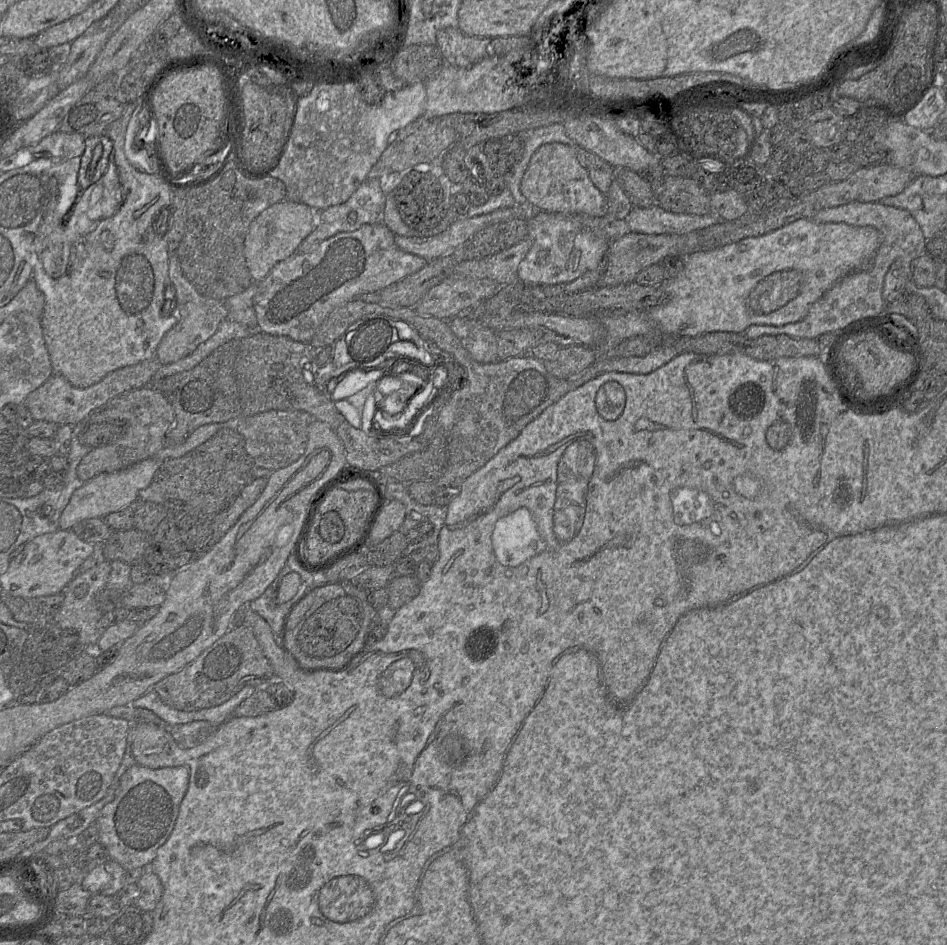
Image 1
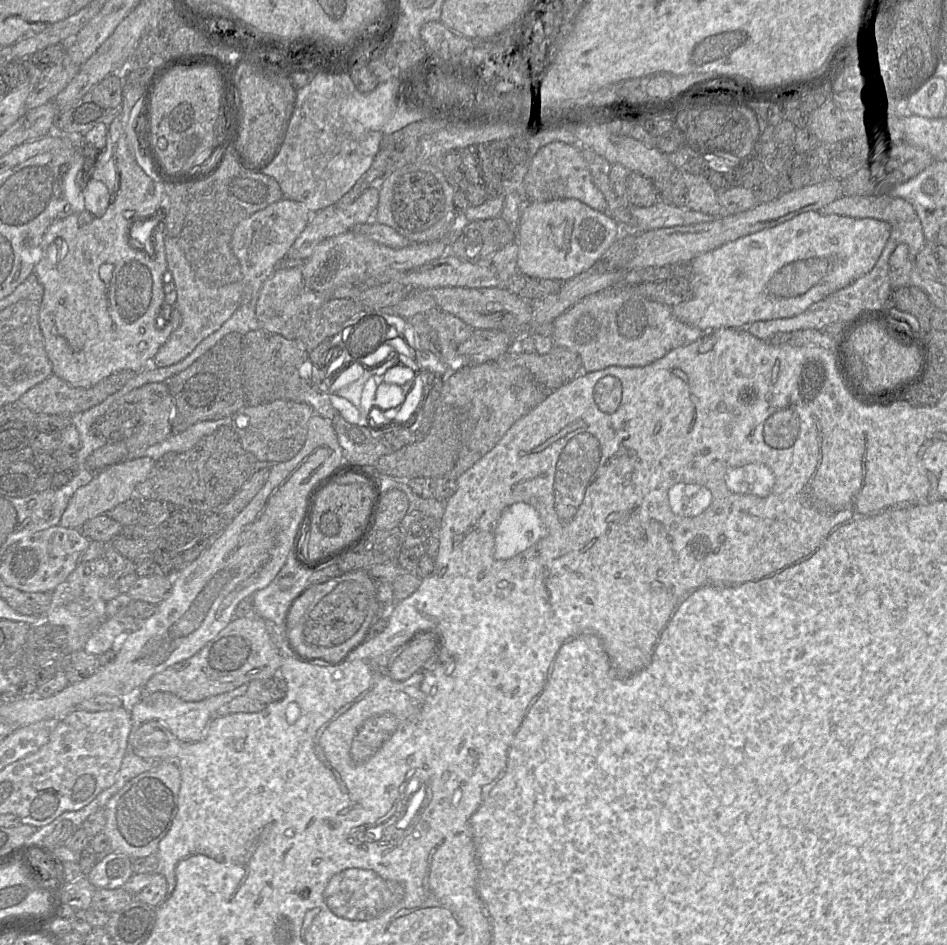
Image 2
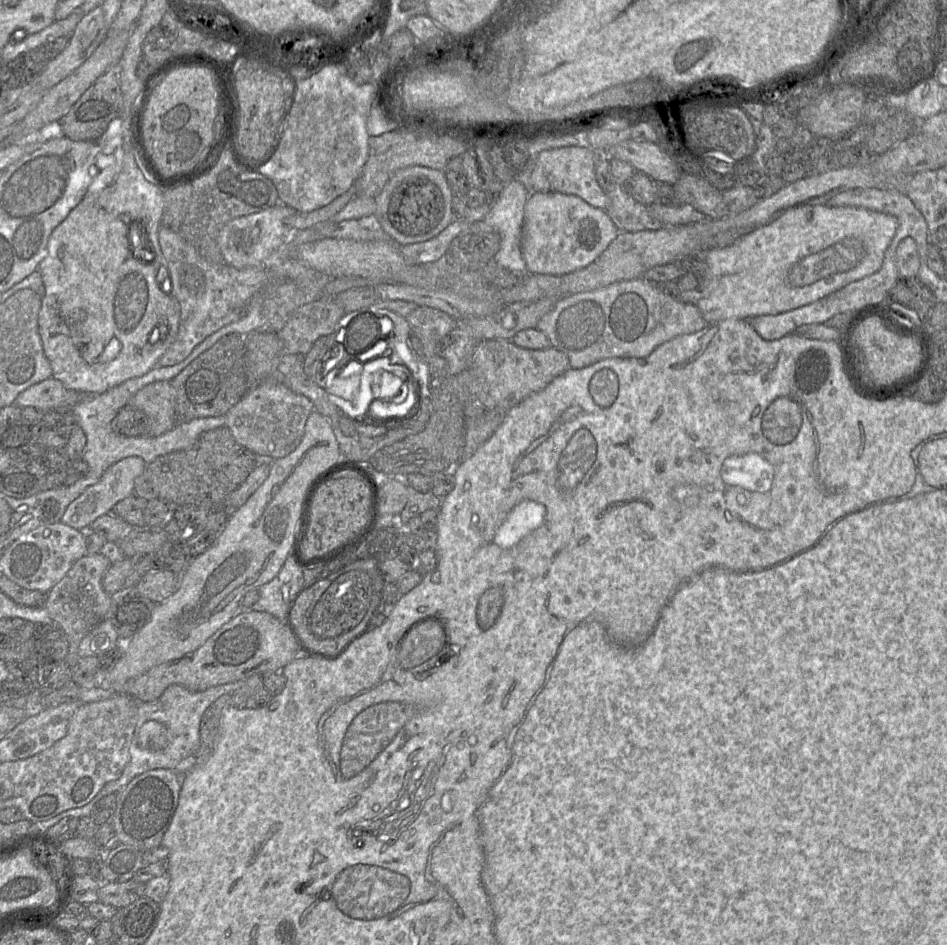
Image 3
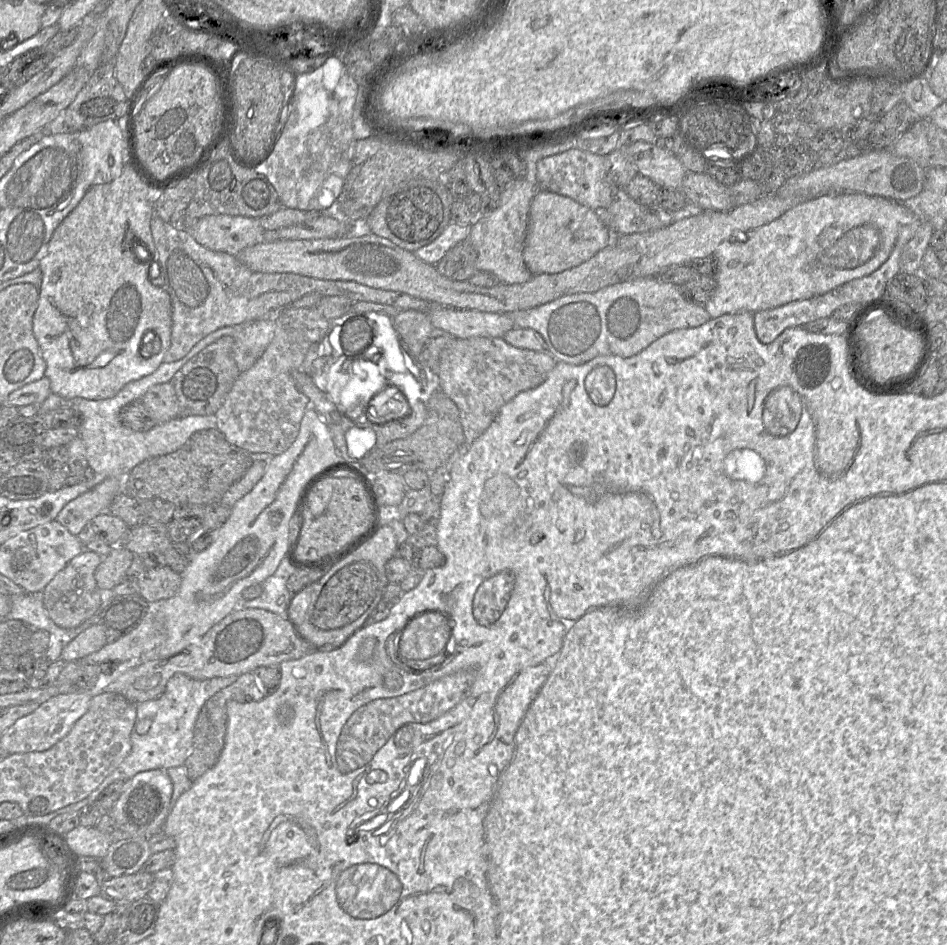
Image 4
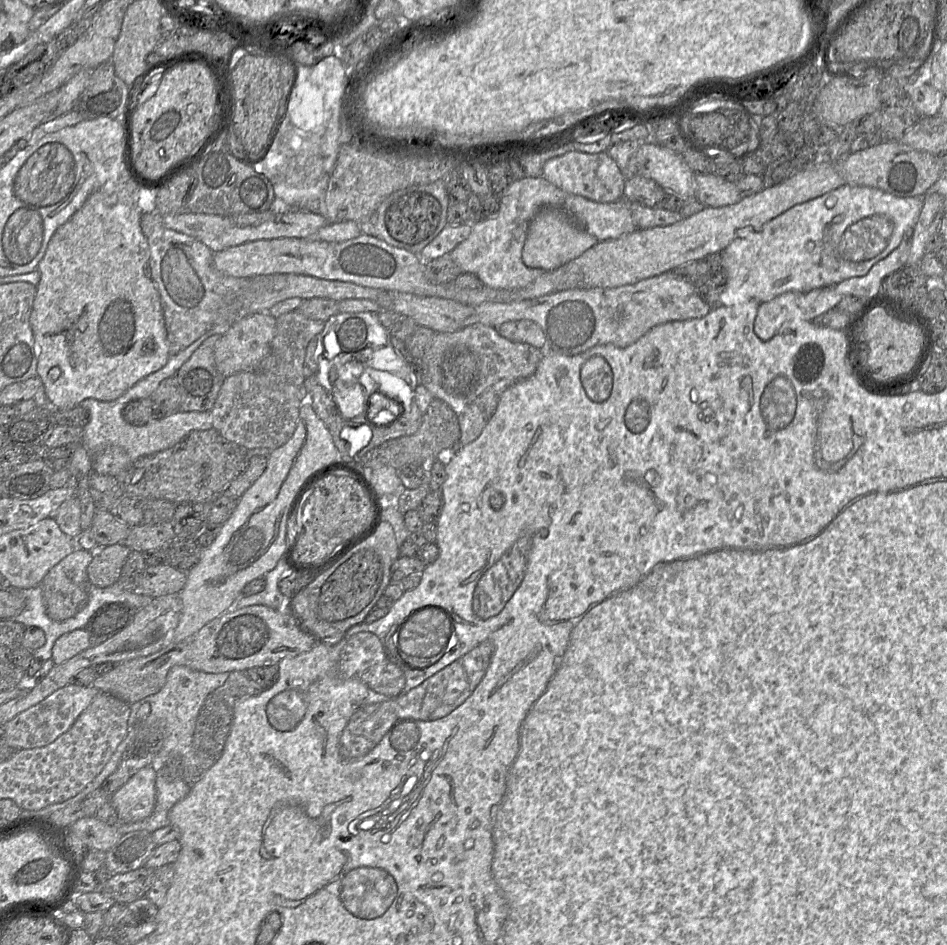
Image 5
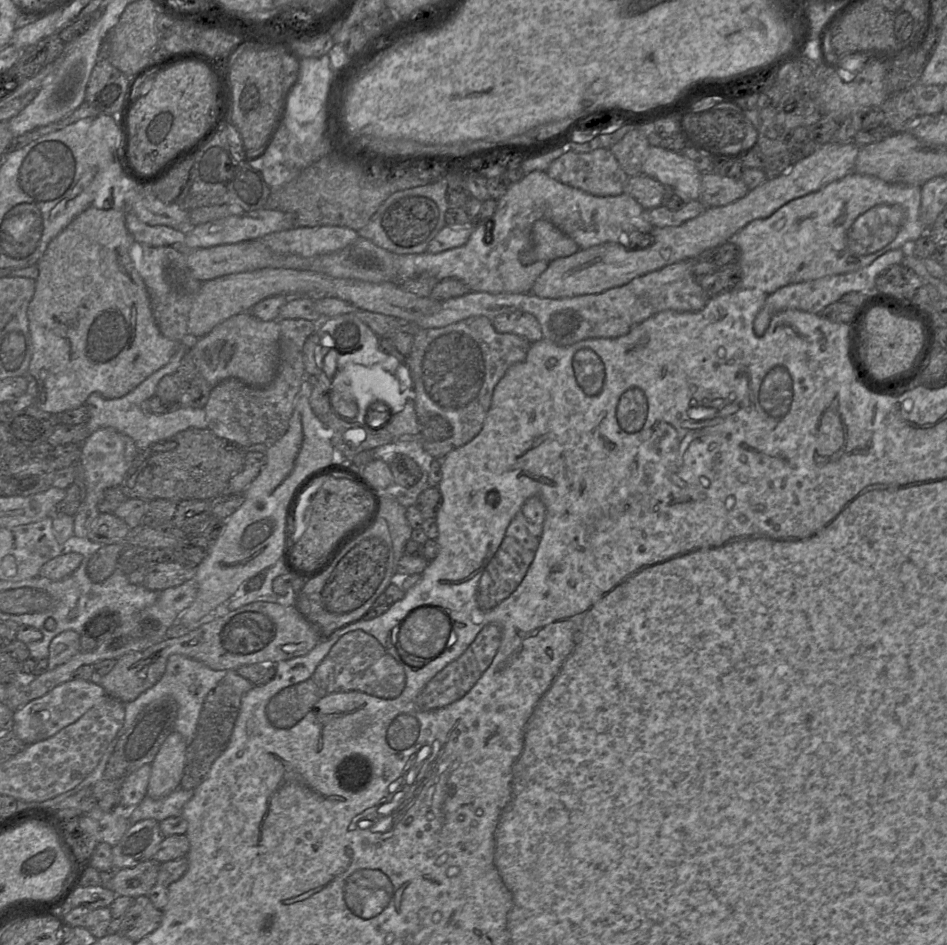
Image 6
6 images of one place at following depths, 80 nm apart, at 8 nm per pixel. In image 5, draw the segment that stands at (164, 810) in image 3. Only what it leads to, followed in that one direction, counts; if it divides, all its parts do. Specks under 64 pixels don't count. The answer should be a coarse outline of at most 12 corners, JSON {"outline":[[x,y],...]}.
{"outline":[[156,769],[138,770],[111,796],[119,820],[138,822],[156,803]]}

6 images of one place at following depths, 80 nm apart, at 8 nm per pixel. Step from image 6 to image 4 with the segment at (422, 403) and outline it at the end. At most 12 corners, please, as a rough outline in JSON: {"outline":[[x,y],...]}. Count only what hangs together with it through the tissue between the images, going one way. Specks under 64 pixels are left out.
{"outline":[[503,338],[456,339],[439,388],[463,450],[557,360]]}

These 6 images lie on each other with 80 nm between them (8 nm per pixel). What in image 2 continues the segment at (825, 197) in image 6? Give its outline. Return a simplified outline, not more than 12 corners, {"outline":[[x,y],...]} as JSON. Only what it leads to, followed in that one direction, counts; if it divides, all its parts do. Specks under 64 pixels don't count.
{"outline":[[809,211],[692,261],[703,332],[790,318],[869,273],[891,234]]}

